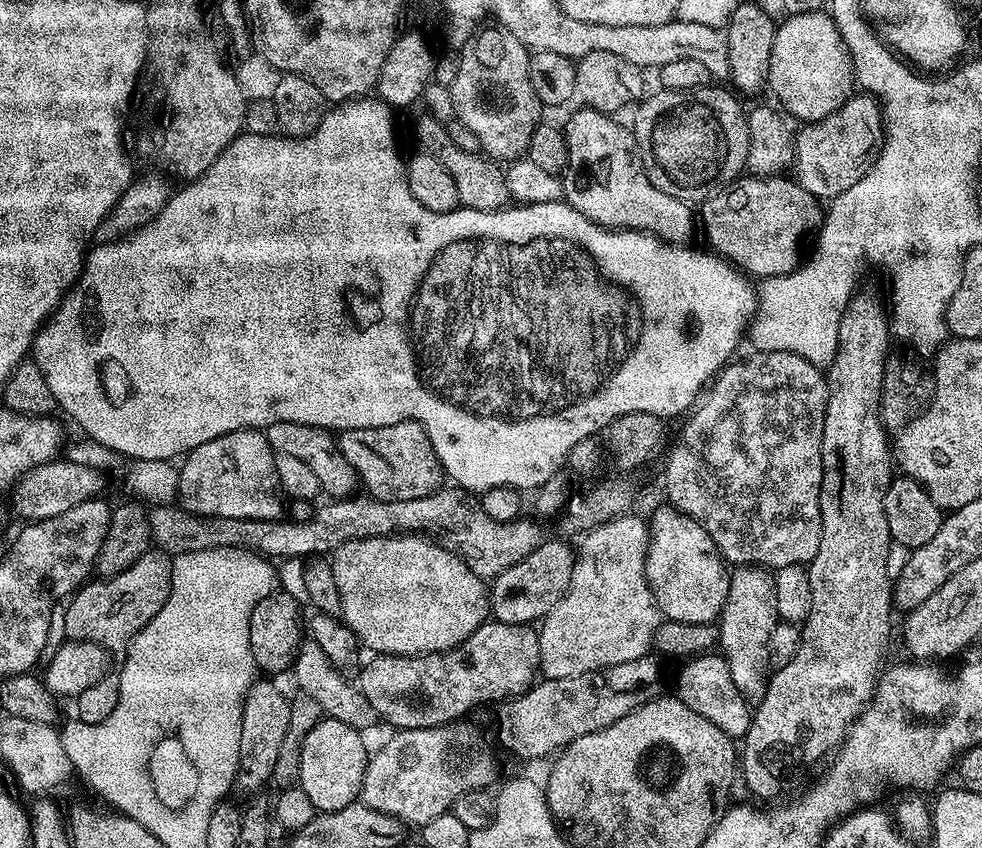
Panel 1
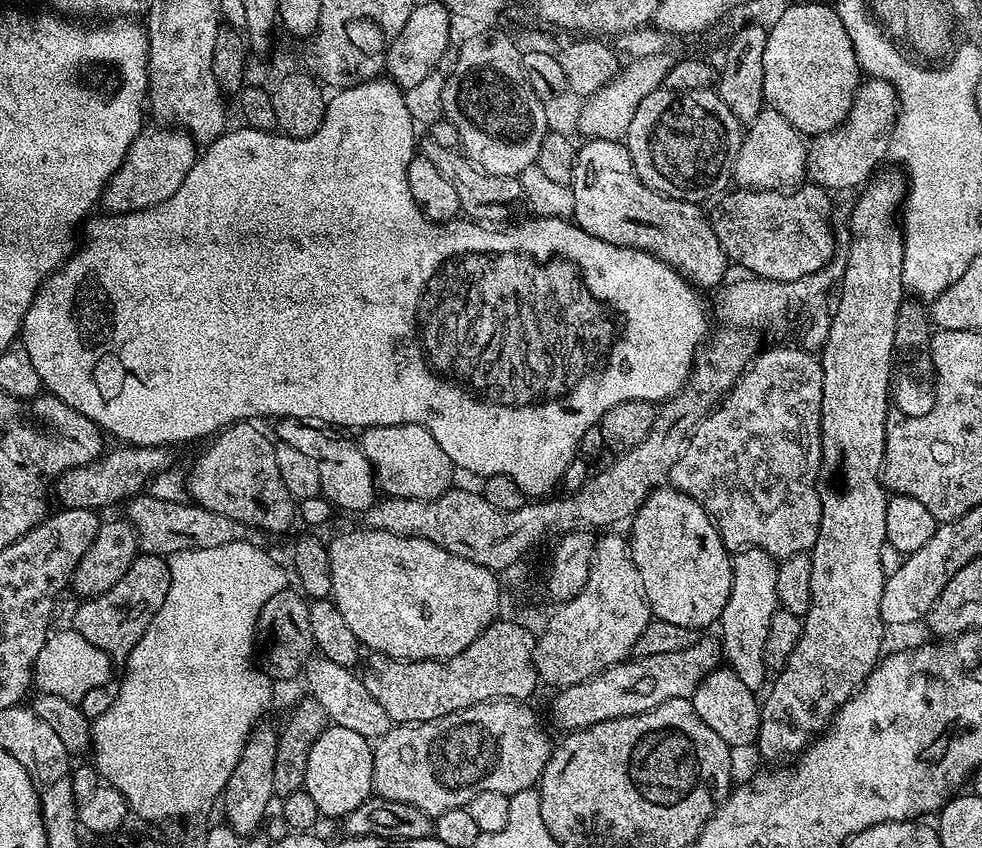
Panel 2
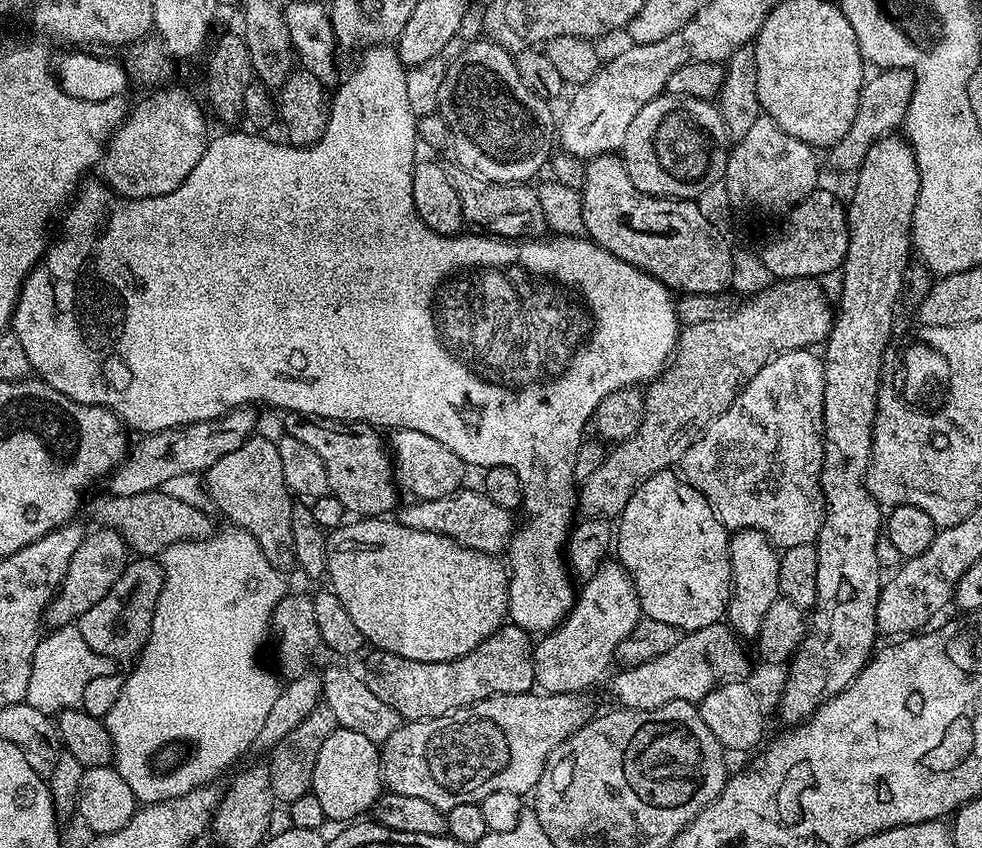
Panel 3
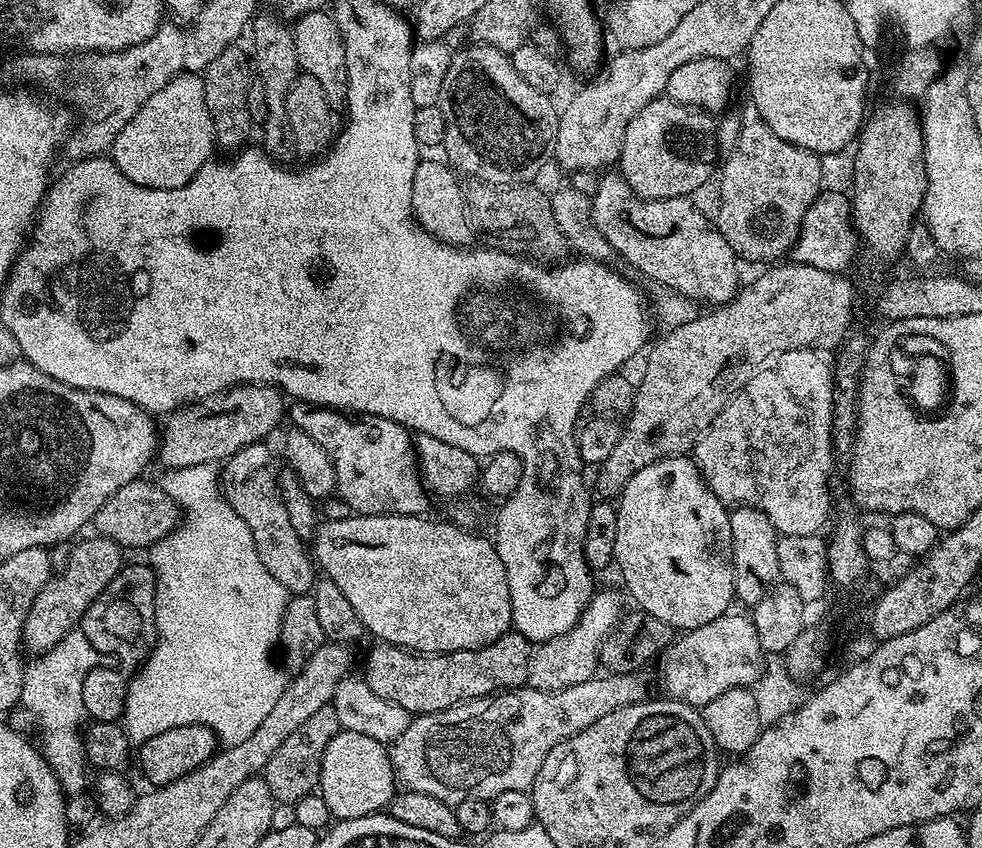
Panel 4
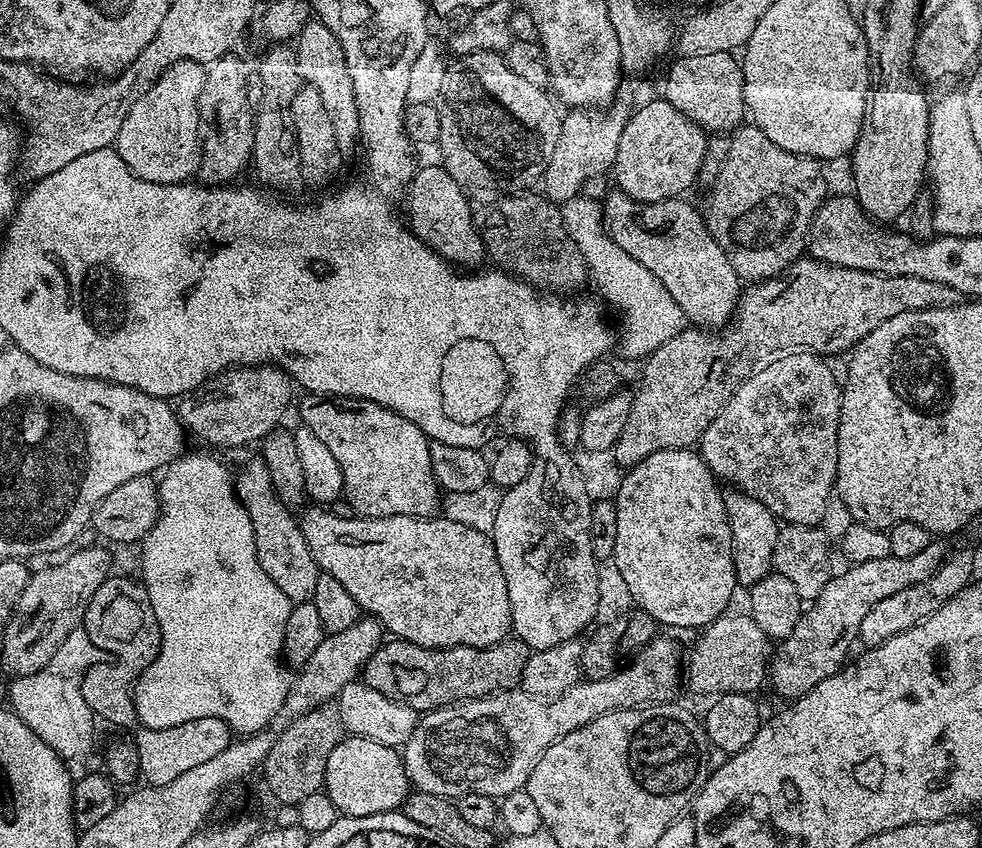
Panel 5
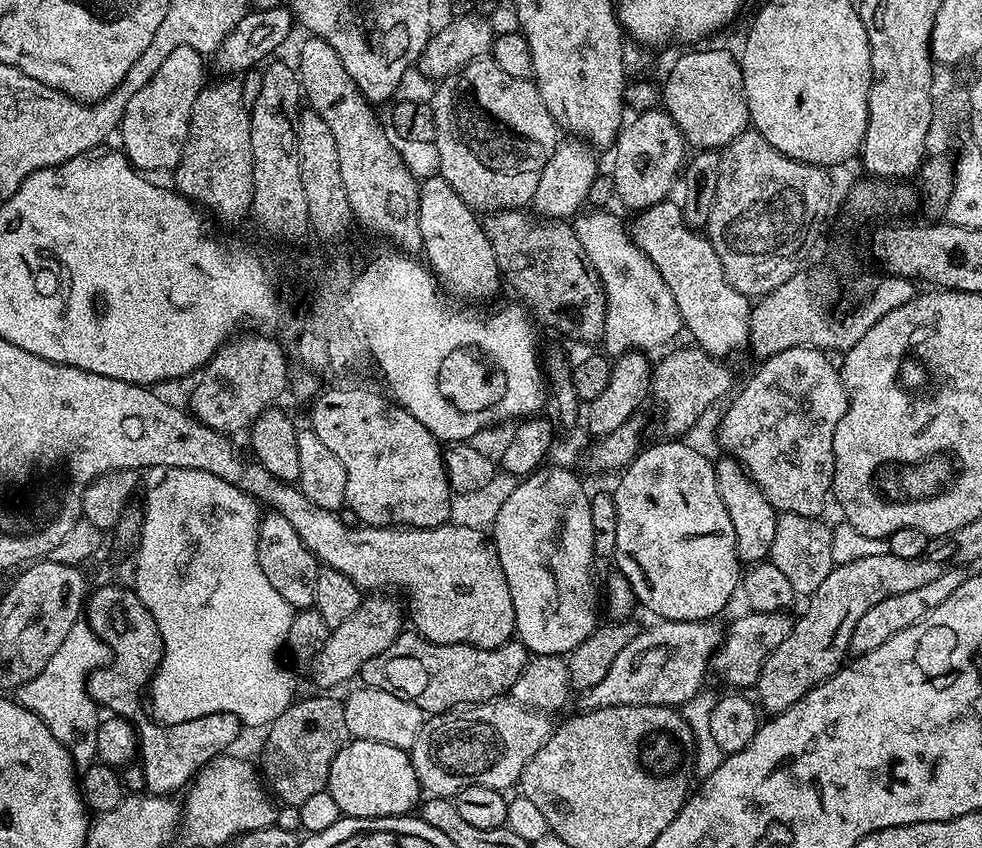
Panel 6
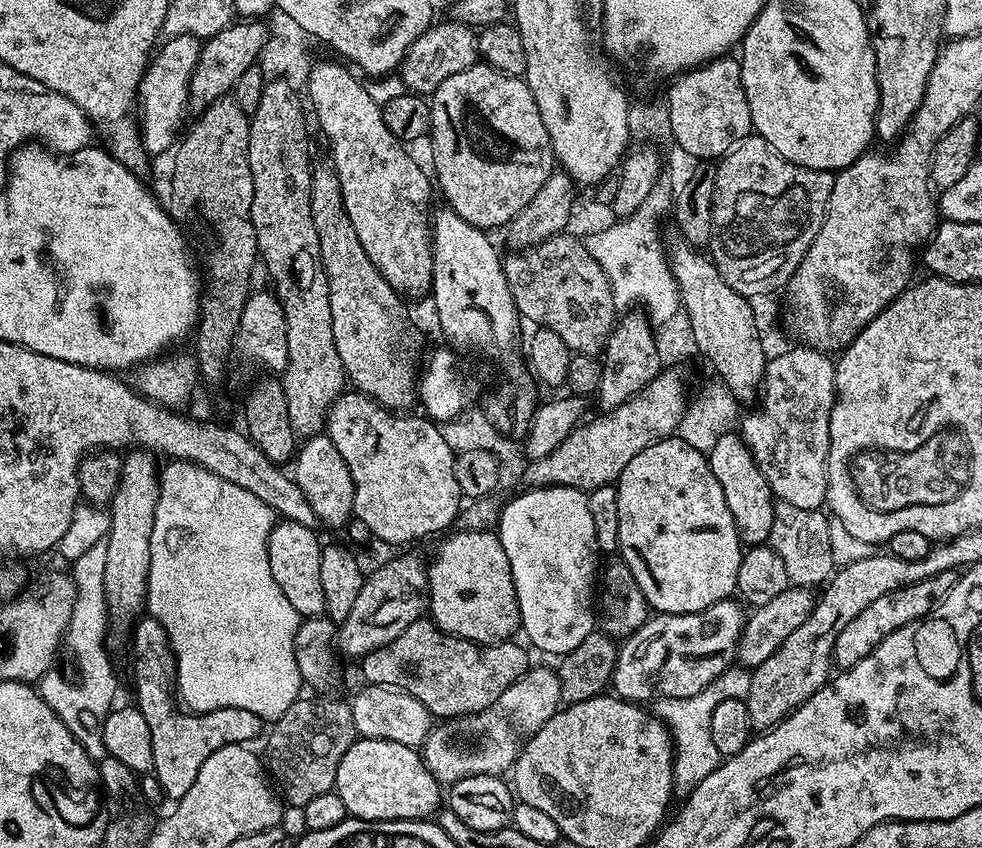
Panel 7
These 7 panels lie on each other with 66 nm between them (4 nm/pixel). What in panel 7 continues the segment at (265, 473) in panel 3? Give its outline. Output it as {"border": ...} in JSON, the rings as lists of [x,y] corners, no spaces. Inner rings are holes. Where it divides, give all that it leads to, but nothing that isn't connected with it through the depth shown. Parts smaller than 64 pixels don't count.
{"border":[[[281,519],[273,523],[268,539],[268,557],[270,558],[270,574],[274,574],[274,582],[278,582],[282,594],[286,594],[290,606],[298,610],[301,618],[325,615],[326,594],[322,594],[322,541],[311,528],[293,520]]]}

